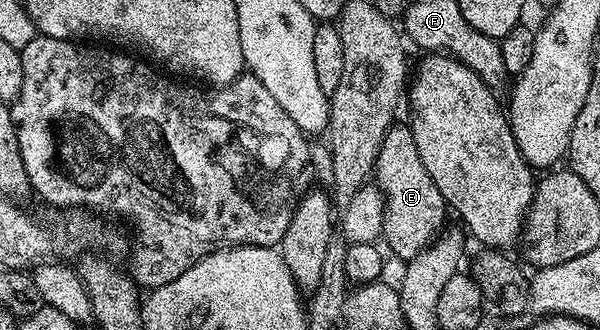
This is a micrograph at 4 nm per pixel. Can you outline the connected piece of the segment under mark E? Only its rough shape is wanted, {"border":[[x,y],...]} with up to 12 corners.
{"border":[[392,125],[373,177],[381,239],[400,261],[444,230],[449,208],[410,126]]}

